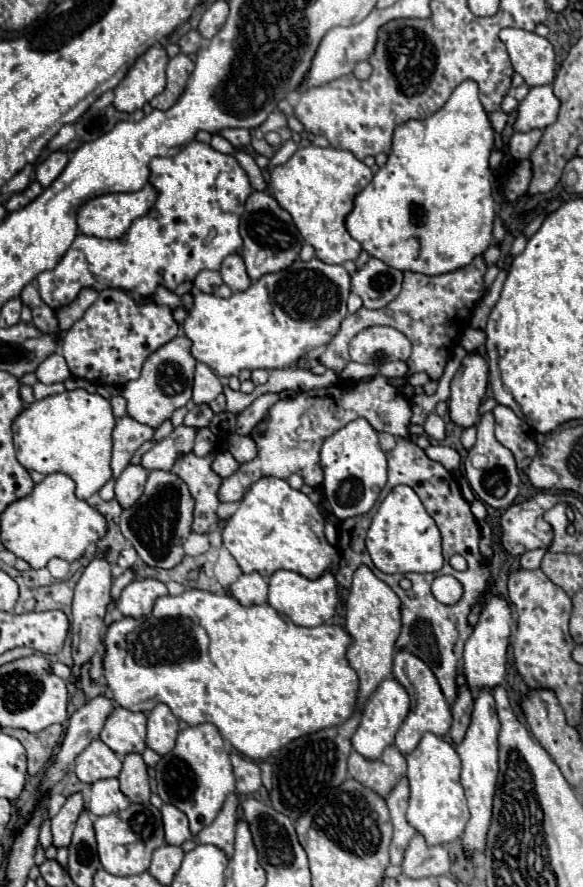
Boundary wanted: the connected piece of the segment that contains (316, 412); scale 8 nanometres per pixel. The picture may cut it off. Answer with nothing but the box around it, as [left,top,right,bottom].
[219,376,411,502]

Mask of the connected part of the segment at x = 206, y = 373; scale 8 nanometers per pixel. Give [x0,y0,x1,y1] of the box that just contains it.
[193,362,223,404]

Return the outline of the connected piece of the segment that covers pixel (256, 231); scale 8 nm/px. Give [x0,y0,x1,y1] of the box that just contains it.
[241,192,303,280]

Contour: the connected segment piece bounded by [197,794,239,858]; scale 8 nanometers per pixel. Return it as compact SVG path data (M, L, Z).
M229 794L219 816L213 824L203 828L197 836L201 844L213 844L225 852L227 858L233 856L233 840L235 840L235 824L237 824L237 796Z

